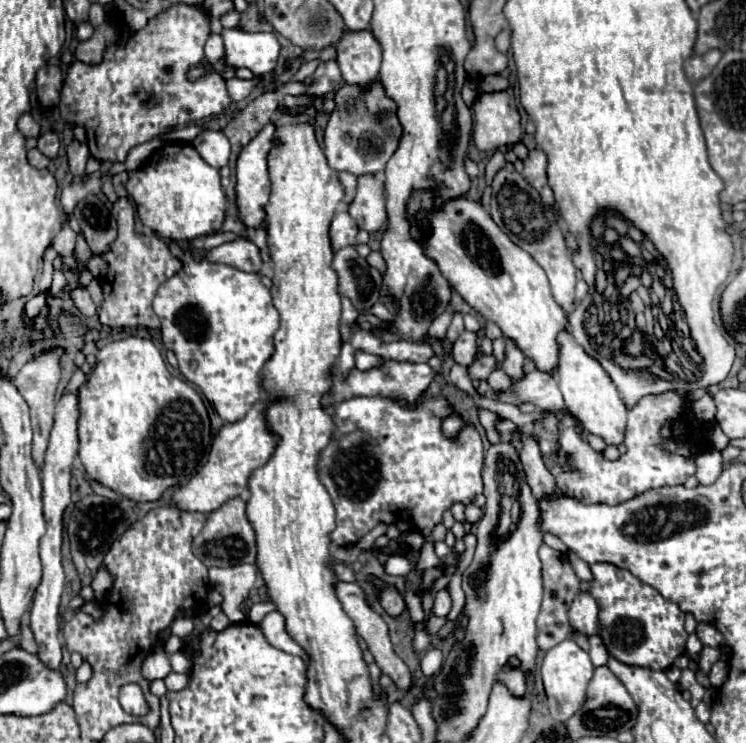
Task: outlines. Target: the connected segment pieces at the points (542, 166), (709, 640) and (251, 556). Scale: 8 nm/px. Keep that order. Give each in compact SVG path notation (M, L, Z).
M535 148L529 152L529 156L525 160L523 176L529 184L533 184L533 188L537 188L541 200L545 200L545 204L549 204L549 208L553 208L555 200L553 200L553 192L547 184L547 156L541 148Z
M699 623L696 628L696 634L703 645L711 646L713 648L723 648L725 640L723 635L709 623Z
M233 498L209 514L205 528L193 540L193 554L205 566L255 564L255 558L257 558L255 532L253 532L253 526L249 524L249 520L245 516L245 502L241 498Z

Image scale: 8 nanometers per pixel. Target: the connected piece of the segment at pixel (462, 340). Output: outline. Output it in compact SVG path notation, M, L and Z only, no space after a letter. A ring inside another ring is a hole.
M463 332L453 344L453 358L461 366L469 366L475 360L477 354L477 334L475 332Z

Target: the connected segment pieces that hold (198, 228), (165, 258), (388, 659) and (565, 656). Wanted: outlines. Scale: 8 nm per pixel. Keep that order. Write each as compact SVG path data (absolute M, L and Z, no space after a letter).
M167 142L155 150L129 178L127 192L137 206L141 222L161 238L191 242L219 232L225 220L227 200L221 188L219 170L209 166L187 142Z
M119 198L115 202L115 218L119 224L119 236L113 242L111 250L103 254L103 258L109 262L109 272L101 278L101 286L105 290L105 302L99 308L99 320L105 326L111 328L129 328L129 326L145 326L145 328L159 328L161 322L157 314L153 312L153 296L157 288L175 276L181 270L181 260L175 258L167 244L159 240L155 244L155 236L145 236L137 234L133 230L133 218L135 218L135 208L129 202L129 198Z
M339 580L339 582L335 584L335 592L337 592L337 600L341 602L345 614L353 620L357 634L367 642L367 646L369 646L369 650L371 650L377 666L381 668L381 672L387 674L387 676L395 682L395 686L397 686L399 690L409 692L409 690L411 690L411 672L409 672L409 668L403 664L403 660L393 652L387 624L383 622L383 618L381 618L377 612L373 612L373 610L369 608L369 604L365 602L363 590L361 590L357 584L353 584L353 582L341 582L341 580Z
M565 638L561 644L555 644L543 658L541 664L541 678L545 684L547 694L547 706L551 716L557 722L567 722L585 702L585 690L589 680L593 678L593 664L589 654L575 644L573 638Z

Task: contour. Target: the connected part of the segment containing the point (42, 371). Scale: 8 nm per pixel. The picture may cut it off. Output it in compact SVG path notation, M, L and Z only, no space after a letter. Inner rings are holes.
M51 350L49 354L39 354L35 356L31 362L27 362L21 372L17 374L17 378L13 378L17 390L21 392L21 396L25 398L27 406L29 406L29 414L31 414L31 426L33 426L33 462L37 464L37 468L43 468L43 456L47 450L47 442L49 442L49 432L53 426L53 412L55 412L55 390L59 384L59 358L61 358L61 350Z

